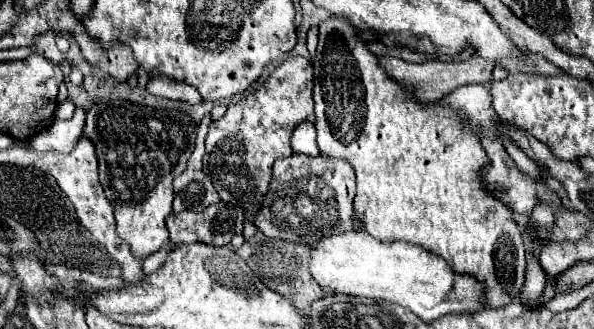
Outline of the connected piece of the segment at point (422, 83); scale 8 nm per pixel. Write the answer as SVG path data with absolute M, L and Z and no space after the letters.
M470 54L466 60L430 60L424 64L412 64L400 58L380 58L380 64L398 82L410 82L424 100L434 100L434 98L440 100L442 96L450 94L454 88L464 84L474 84L474 82L486 84L494 70L494 64L488 62L486 58L480 58L480 54Z

